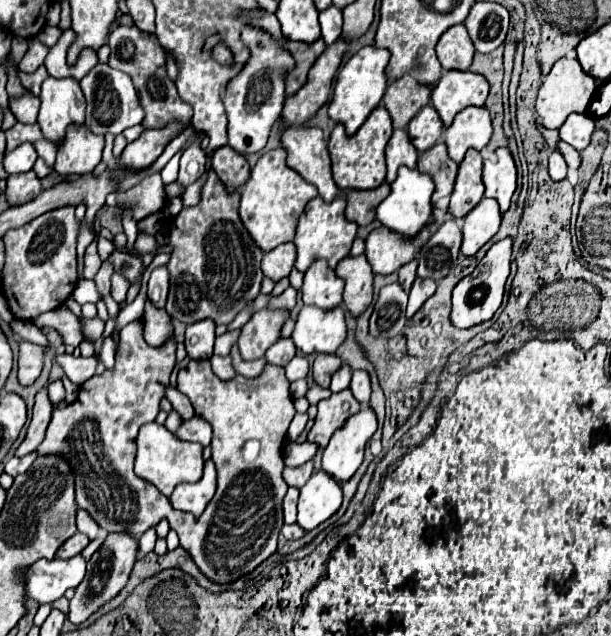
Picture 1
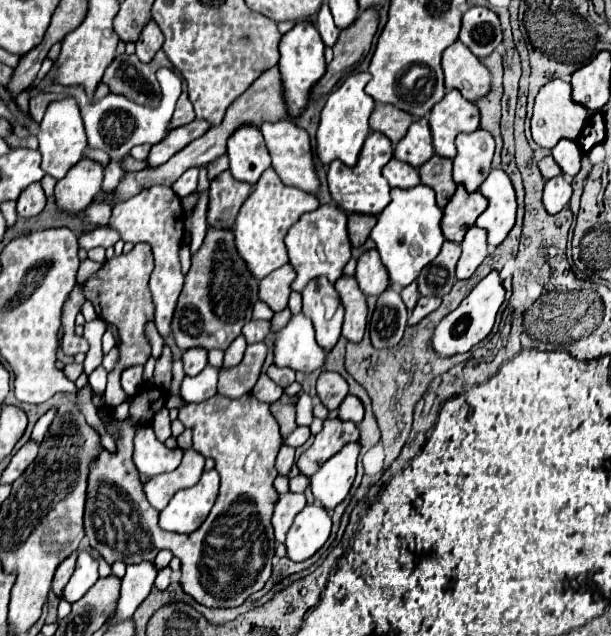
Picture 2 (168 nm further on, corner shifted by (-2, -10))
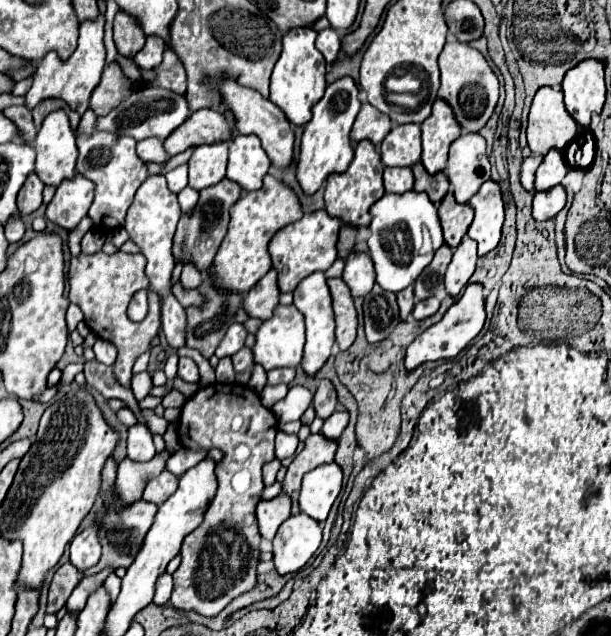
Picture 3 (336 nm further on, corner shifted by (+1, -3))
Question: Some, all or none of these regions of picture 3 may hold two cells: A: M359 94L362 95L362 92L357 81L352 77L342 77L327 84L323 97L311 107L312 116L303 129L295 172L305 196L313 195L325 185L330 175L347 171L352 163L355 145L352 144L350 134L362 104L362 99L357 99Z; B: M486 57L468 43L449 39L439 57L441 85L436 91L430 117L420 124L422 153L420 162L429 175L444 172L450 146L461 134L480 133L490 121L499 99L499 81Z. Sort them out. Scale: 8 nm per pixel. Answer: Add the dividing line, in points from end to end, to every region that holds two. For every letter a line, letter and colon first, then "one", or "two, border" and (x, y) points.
A: one
B: two, border (436, 98), (441, 98), (450, 108), (462, 133)

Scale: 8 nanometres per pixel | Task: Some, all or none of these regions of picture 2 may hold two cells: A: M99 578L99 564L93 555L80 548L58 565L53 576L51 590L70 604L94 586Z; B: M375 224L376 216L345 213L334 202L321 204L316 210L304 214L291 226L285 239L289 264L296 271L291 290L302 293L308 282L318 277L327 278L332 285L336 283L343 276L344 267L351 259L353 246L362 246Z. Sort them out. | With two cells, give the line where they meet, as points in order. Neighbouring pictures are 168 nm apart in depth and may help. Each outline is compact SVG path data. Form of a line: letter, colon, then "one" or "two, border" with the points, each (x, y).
A: two, border (79, 551), (74, 569), (63, 586), (60, 597)
B: two, border (349, 213), (346, 219), (346, 231), (348, 241), (352, 246)

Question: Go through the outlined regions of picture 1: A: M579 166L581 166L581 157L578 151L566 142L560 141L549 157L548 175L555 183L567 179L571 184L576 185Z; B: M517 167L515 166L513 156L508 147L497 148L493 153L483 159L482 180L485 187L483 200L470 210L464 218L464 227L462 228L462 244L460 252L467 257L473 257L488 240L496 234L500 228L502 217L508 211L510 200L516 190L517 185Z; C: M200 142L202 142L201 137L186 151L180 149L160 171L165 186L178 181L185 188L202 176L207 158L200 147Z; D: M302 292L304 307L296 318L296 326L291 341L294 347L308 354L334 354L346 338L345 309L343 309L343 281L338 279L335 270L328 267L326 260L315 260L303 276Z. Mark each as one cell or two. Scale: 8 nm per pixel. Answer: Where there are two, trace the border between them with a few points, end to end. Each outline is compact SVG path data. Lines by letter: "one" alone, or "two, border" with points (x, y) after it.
A: two, border (555, 150), (565, 161), (567, 178)
B: two, border (483, 199), (491, 198), (497, 204), (498, 210), (502, 215)
C: two, border (184, 151), (179, 158), (177, 180)
D: two, border (305, 305), (314, 305), (323, 310), (332, 310), (336, 306), (341, 306)

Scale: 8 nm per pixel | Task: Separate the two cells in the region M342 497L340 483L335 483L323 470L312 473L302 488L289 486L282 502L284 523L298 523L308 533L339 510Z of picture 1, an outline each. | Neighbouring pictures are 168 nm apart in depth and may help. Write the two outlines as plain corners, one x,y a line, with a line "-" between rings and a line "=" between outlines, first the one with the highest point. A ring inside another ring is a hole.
323,470
312,473
299,491
296,523
305,533
326,522
343,502
342,486
=
289,486
288,491
286,492
283,502
283,518
284,523
290,526
291,524
296,523
297,519
297,503
299,500
300,491
294,486

